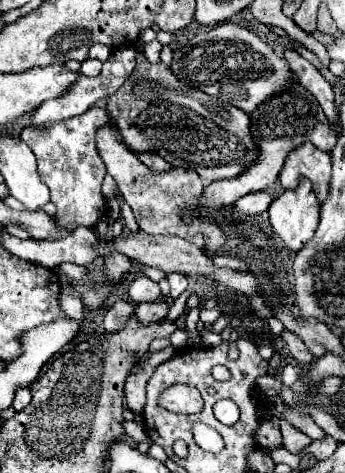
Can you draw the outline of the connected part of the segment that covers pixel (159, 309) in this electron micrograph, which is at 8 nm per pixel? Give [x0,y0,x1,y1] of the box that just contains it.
[135,301,169,325]

